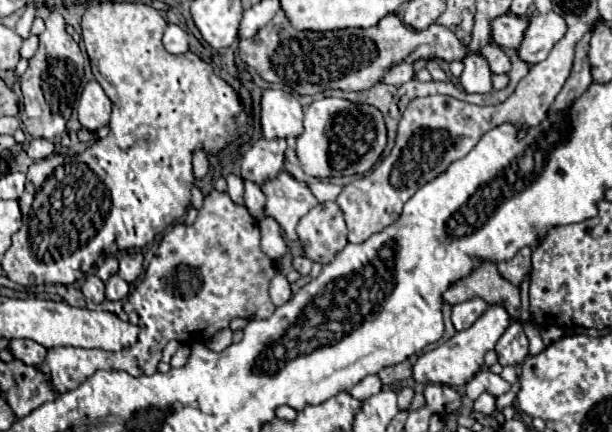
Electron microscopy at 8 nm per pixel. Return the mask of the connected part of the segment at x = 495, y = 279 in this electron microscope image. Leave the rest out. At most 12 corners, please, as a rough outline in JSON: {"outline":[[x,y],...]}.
{"outline":[[490,261],[444,291],[444,301],[474,297],[504,303],[520,319],[520,289]]}

